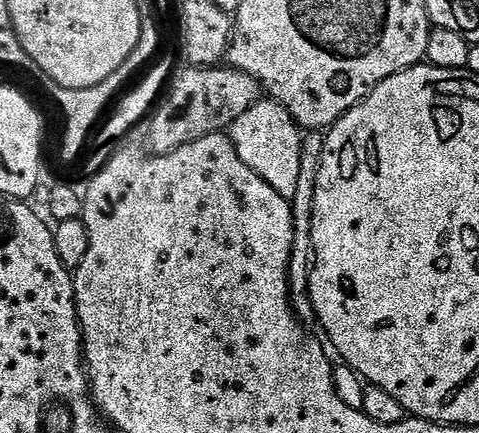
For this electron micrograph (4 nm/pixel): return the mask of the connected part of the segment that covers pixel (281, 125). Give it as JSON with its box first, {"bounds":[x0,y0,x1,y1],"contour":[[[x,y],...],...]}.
{"bounds":[228,100,304,200],"contour":[[[273,100],[255,102],[229,126],[228,136],[236,148],[236,156],[240,156],[240,160],[260,176],[260,180],[272,184],[272,188],[287,200],[296,196],[304,134],[283,106]]]}

